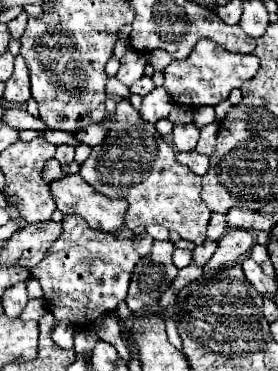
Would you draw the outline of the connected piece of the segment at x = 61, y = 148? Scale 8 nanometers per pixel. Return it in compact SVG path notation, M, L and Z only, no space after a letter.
M58 145L56 149L56 159L60 161L60 165L68 165L74 161L74 147L70 145Z

